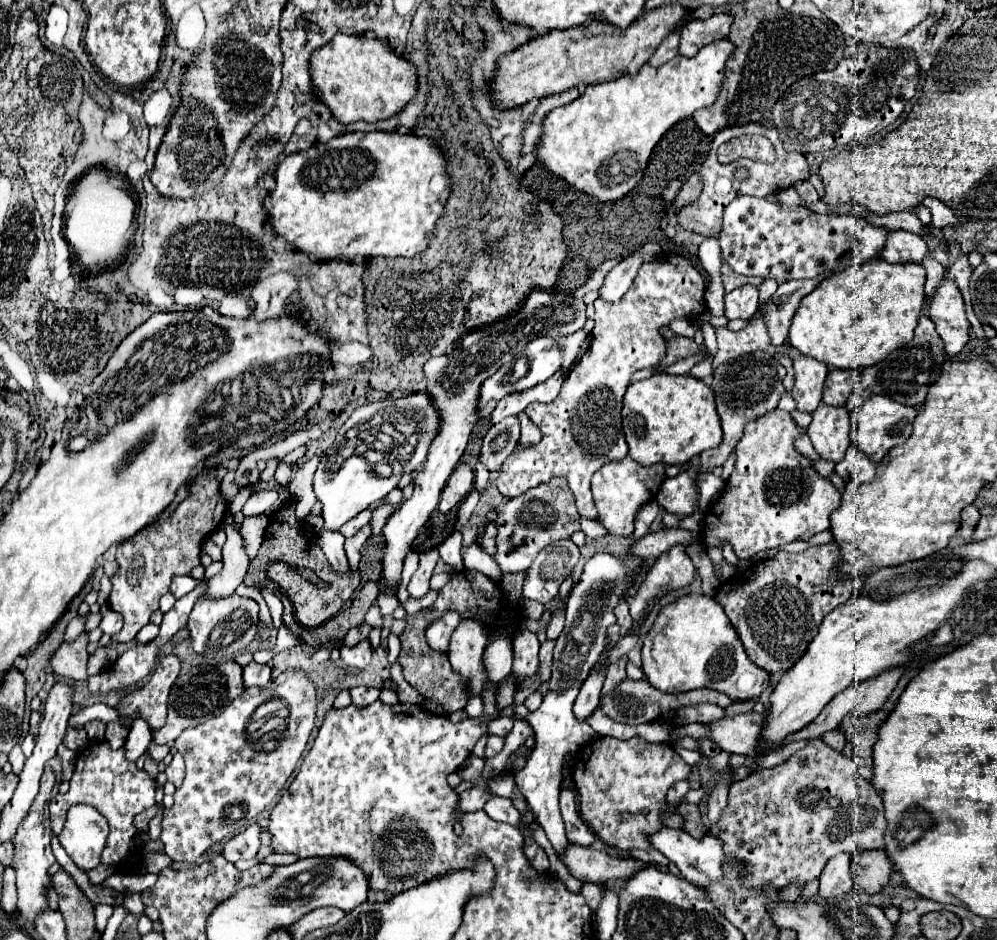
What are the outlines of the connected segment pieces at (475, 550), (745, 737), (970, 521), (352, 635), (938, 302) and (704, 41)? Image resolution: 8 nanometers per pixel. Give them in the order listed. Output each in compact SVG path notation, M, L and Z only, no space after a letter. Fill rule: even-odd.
M470 543L466 547L463 560L468 571L480 571L480 573L484 573L484 575L488 575L490 579L496 579L496 581L502 579L502 571L496 565L496 561L490 555L486 555L476 543Z
M754 711L742 715L726 715L708 727L708 739L716 743L720 751L738 753L738 755L752 755L756 751L756 733L760 733L760 723L764 723L764 715Z
M968 505L962 509L962 541L964 543L972 543L972 533L976 529L976 523L980 519L980 513L974 505Z
M362 623L362 625L358 625L358 627L352 627L352 629L346 633L346 637L344 637L344 645L352 647L352 645L356 645L358 641L366 639L368 633L370 633L370 625L368 625L368 623Z
M944 279L928 309L928 317L936 325L940 339L944 341L948 355L958 355L970 339L970 323L966 319L966 309L962 295L952 279Z
M726 13L712 15L708 19L694 19L684 25L680 33L680 47L678 53L682 57L694 57L702 47L724 39L730 31L732 17Z

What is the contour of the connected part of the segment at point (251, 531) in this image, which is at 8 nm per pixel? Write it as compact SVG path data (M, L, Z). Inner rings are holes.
M266 515L246 517L246 519L242 521L240 535L242 535L244 541L246 541L246 553L248 553L250 561L252 561L252 559L256 557L256 553L258 553L258 547L260 547L260 543L262 543L266 525L268 525L268 517L266 517Z

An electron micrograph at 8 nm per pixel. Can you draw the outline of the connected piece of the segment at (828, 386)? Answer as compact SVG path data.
M830 369L826 383L824 383L824 403L832 407L844 407L846 399L854 391L858 383L858 371L840 371L840 369Z

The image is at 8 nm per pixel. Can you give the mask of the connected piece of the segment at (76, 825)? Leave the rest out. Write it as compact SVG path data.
M76 805L68 811L64 831L58 835L58 841L78 869L90 871L100 863L106 837L106 819L88 805Z

